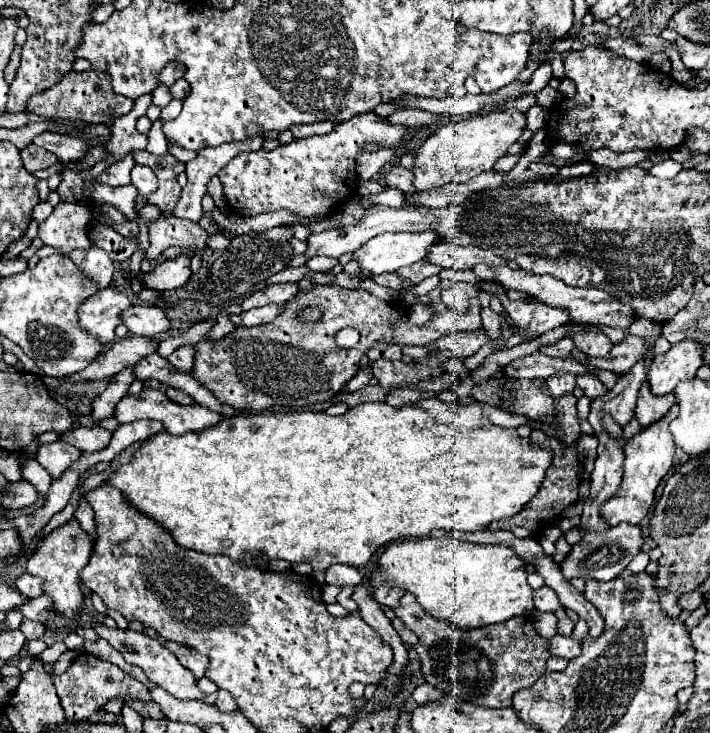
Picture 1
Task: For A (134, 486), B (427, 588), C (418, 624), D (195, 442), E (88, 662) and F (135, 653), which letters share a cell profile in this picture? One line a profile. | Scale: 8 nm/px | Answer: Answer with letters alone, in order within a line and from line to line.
A D
B
C
E
F

